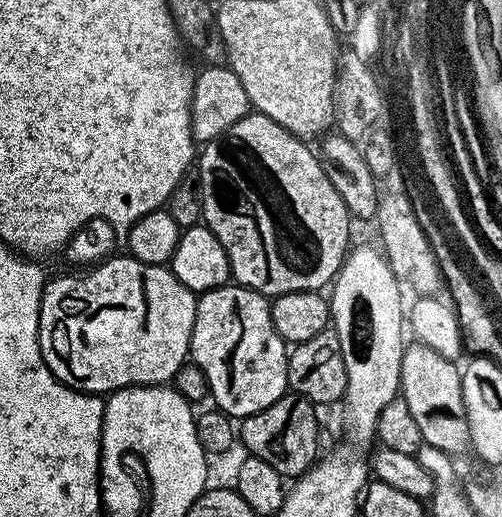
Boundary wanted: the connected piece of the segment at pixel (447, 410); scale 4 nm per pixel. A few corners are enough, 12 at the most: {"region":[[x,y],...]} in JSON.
{"region":[[409,344],[400,393],[425,442],[447,450],[463,422],[462,373],[428,344]]}

